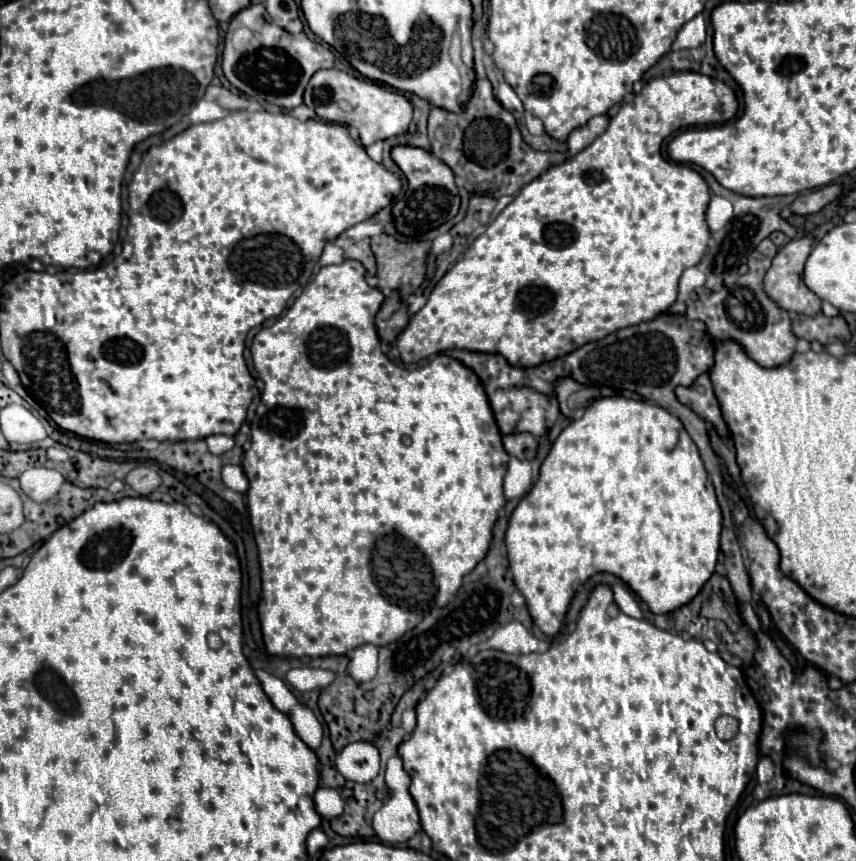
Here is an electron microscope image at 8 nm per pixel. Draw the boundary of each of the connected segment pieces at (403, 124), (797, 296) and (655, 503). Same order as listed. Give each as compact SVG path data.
M318 70L304 92L304 104L314 108L314 112L328 122L354 126L360 134L360 142L364 146L374 144L376 140L392 138L404 134L412 120L412 104L406 100L404 94L394 92L382 84L372 80L350 76L342 70Z
M804 236L804 238L798 238L798 240L790 240L788 244L784 244L780 248L780 252L776 254L770 270L766 272L766 278L764 278L764 290L766 294L784 310L788 312L800 312L800 314L806 314L806 316L816 316L820 312L820 298L804 284L802 280L802 272L804 272L804 264L812 252L812 244L814 244L814 238L810 236Z
M612 396L612 398L600 398L600 400L592 402L586 408L586 414L582 418L570 422L560 432L560 436L552 444L550 454L546 456L546 460L540 466L540 476L538 476L536 484L520 500L520 504L516 506L516 510L510 516L508 530L506 530L506 548L508 548L510 572L514 576L516 588L526 598L526 604L528 604L532 620L540 626L540 630L546 636L556 636L560 626L562 626L562 620L564 620L564 616L568 612L568 606L570 606L570 602L574 598L576 588L582 582L586 582L590 576L598 574L598 572L608 572L608 574L614 574L614 576L622 578L648 604L648 608L654 614L674 612L676 608L688 604L702 590L702 586L710 580L710 576L714 574L718 554L720 554L720 532L722 532L722 512L720 512L720 506L716 502L712 478L706 472L704 462L702 462L700 454L698 454L698 448L692 442L692 438L688 436L688 432L684 430L682 422L674 414L670 414L666 408L662 408L658 404L652 404L644 400L634 400L624 396Z

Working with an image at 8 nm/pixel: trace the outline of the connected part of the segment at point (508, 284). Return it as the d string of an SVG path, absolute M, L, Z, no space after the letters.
M676 72L672 76L650 80L642 88L642 92L636 94L636 98L632 102L628 102L620 108L620 112L610 120L610 126L602 136L598 136L588 148L584 148L582 152L572 156L568 162L548 168L542 176L538 176L536 180L526 184L520 190L520 194L514 198L514 202L508 204L504 208L504 212L494 222L488 224L486 232L470 244L470 248L464 252L464 258L458 260L446 272L446 276L434 286L426 306L412 316L406 330L398 336L398 350L400 350L402 362L416 364L416 362L428 358L430 354L438 354L438 352L452 350L452 348L466 348L466 350L476 350L476 352L502 354L512 366L530 368L530 366L538 366L542 362L550 362L560 356L566 356L590 340L602 340L604 336L608 336L620 328L640 324L646 320L654 320L658 314L666 312L676 302L678 280L680 280L682 272L690 266L696 266L706 252L706 246L710 240L710 228L706 228L706 204L710 202L710 188L696 170L692 170L684 164L666 162L660 154L660 146L670 134L674 134L680 128L724 124L724 122L730 122L736 116L736 112L738 112L738 102L736 102L736 94L732 92L732 88L728 88L722 82L716 84L712 78L708 78L704 74Z

